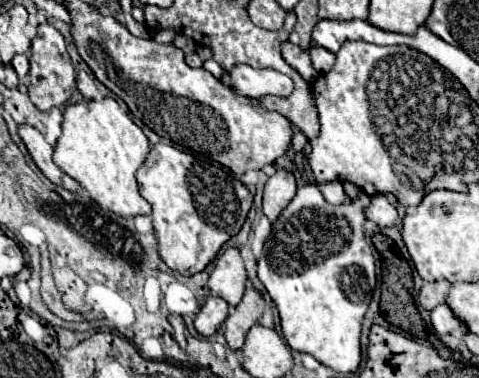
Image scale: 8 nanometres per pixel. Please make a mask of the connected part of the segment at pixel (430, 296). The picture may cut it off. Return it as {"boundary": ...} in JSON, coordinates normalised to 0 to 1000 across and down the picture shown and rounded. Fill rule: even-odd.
{"boundary":[[[923,738],[923,743],[906,743],[906,749],[885,749],[877,765],[873,796],[889,823],[902,823],[910,807],[931,796],[935,770],[939,770],[939,743]]]}

